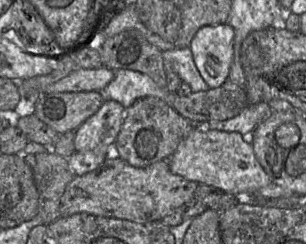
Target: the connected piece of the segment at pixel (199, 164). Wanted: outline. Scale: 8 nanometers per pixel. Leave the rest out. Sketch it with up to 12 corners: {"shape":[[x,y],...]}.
{"shape":[[197,124],[170,170],[238,197],[272,179],[249,136]]}

